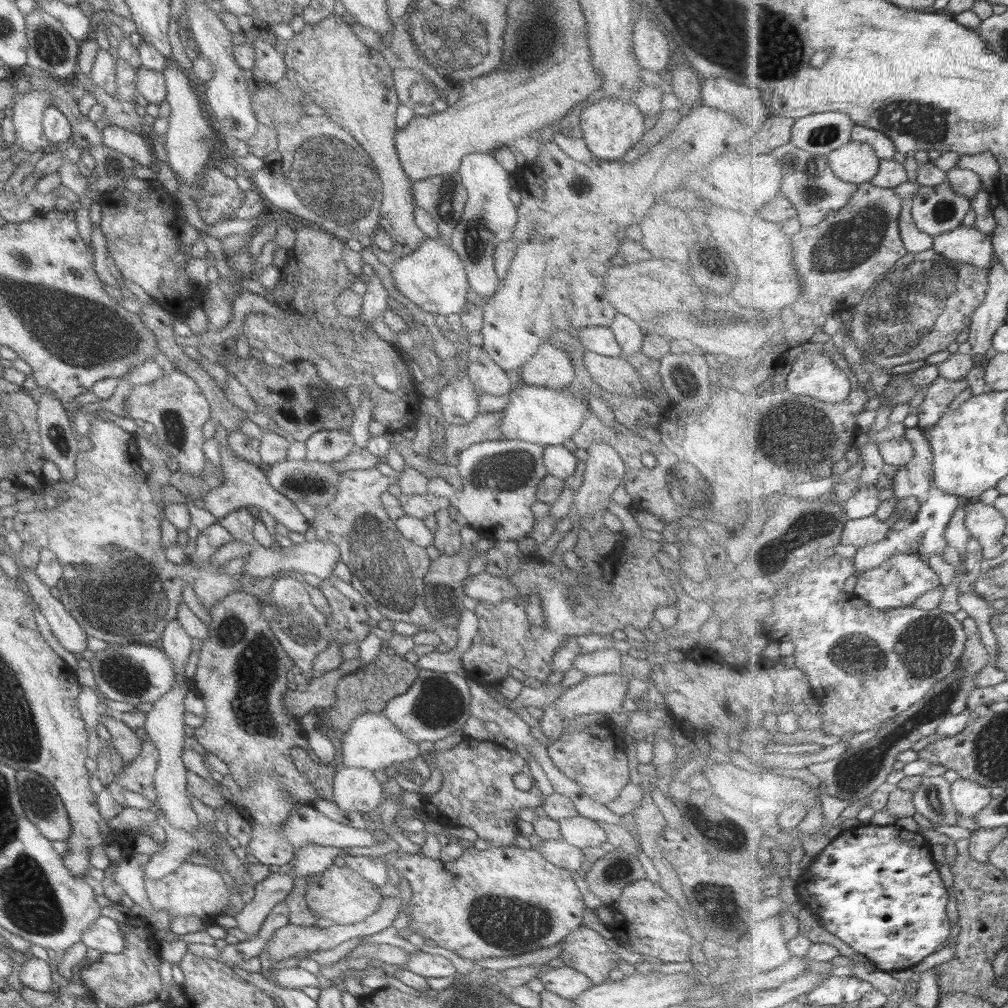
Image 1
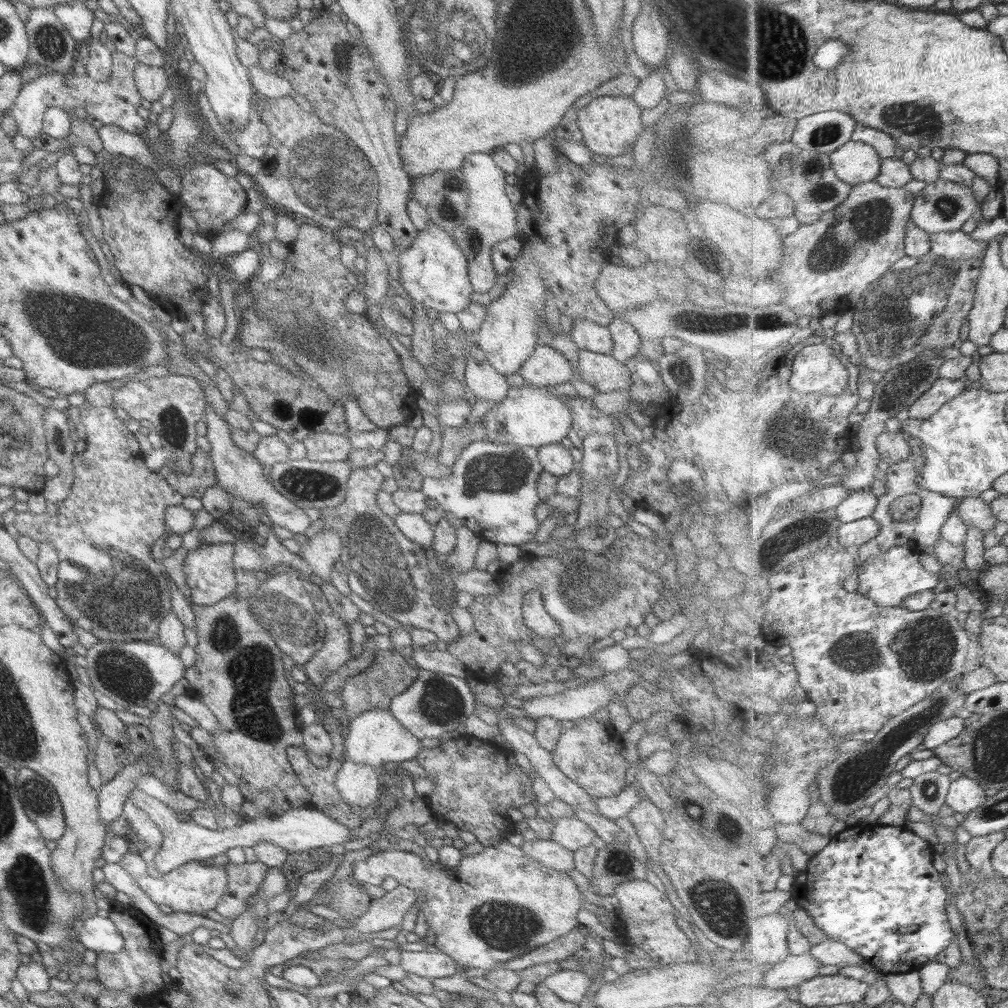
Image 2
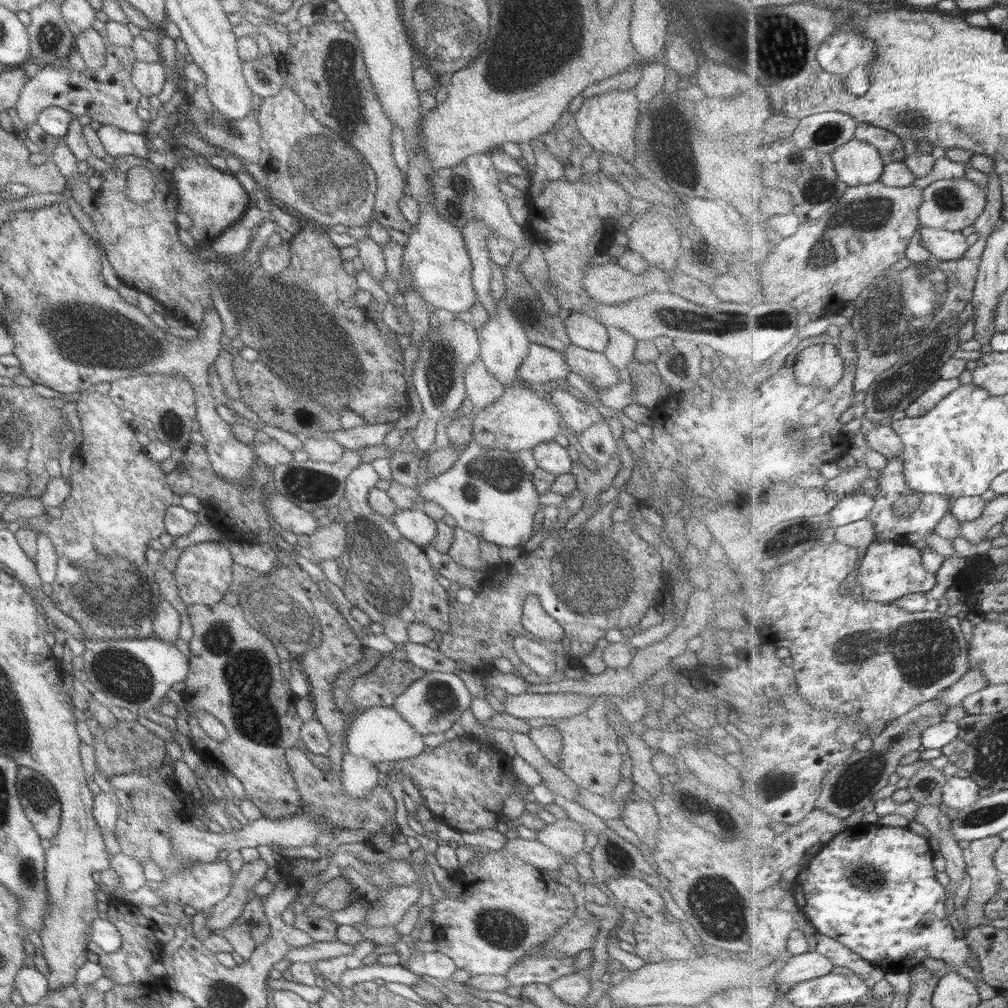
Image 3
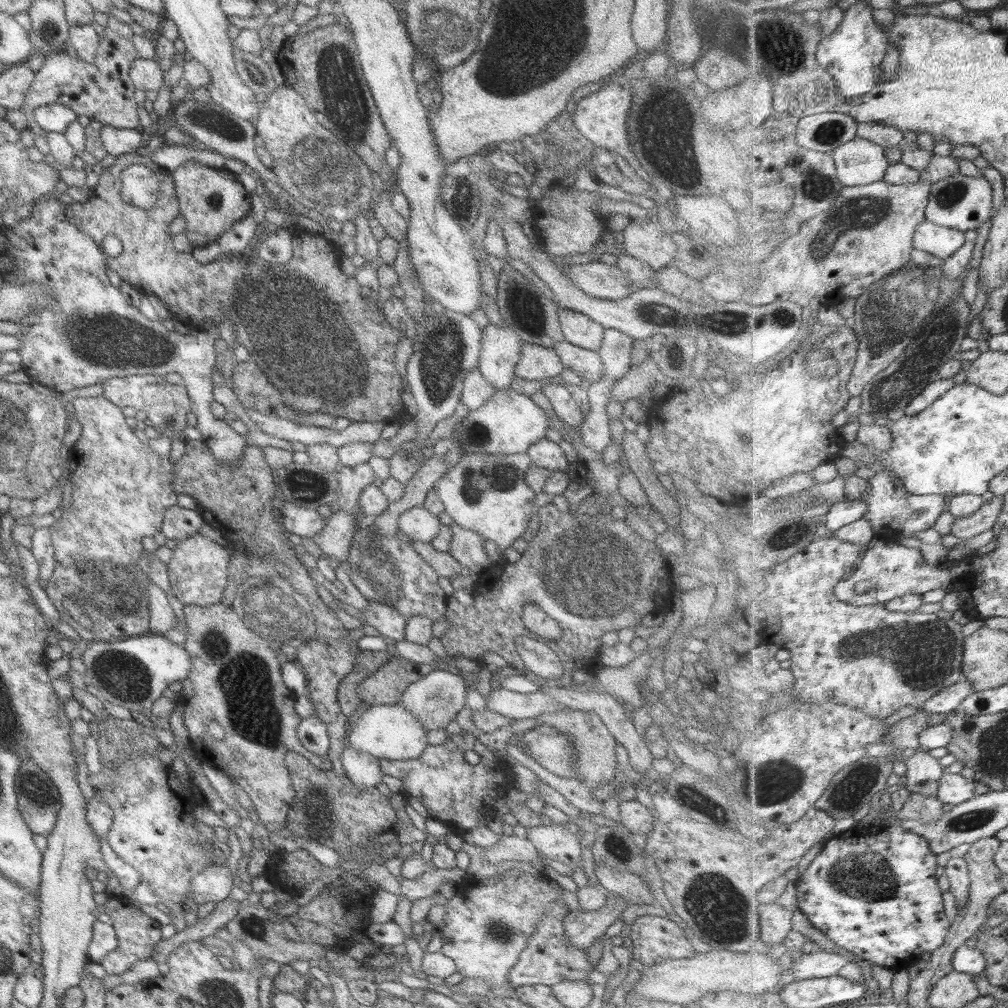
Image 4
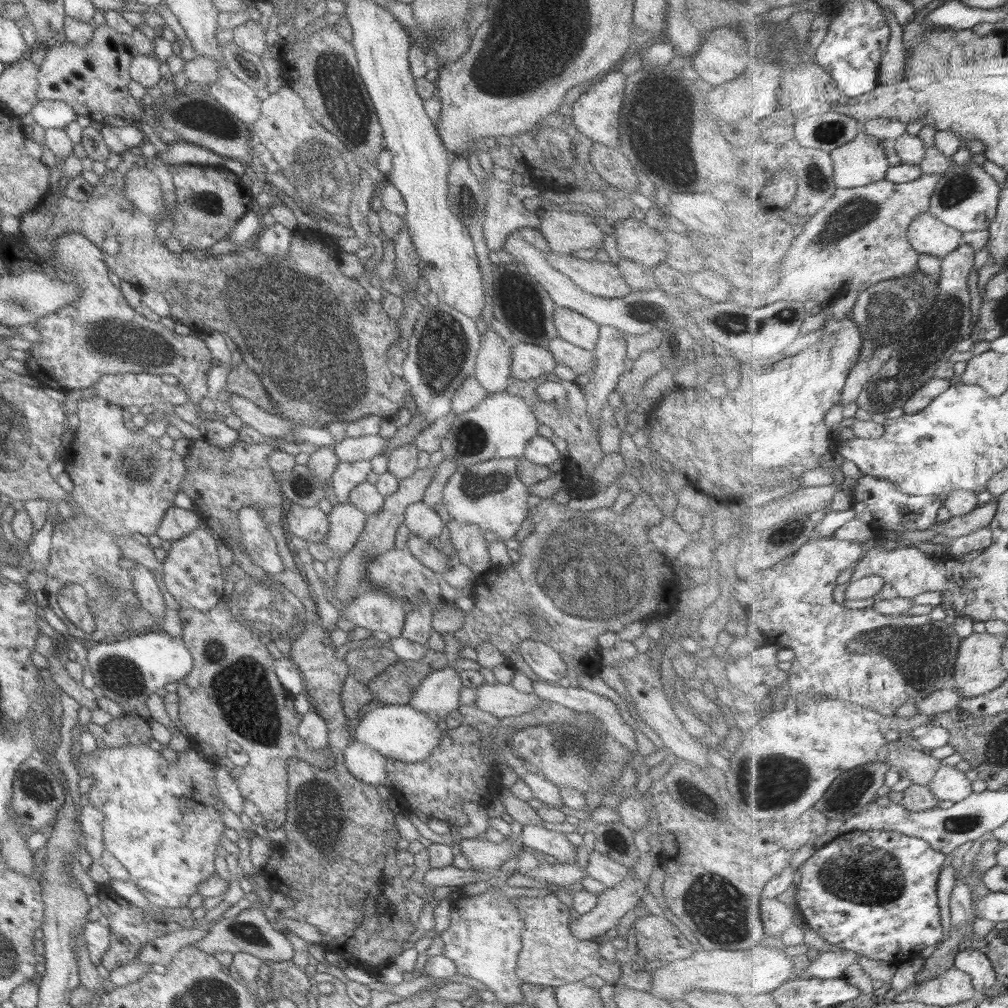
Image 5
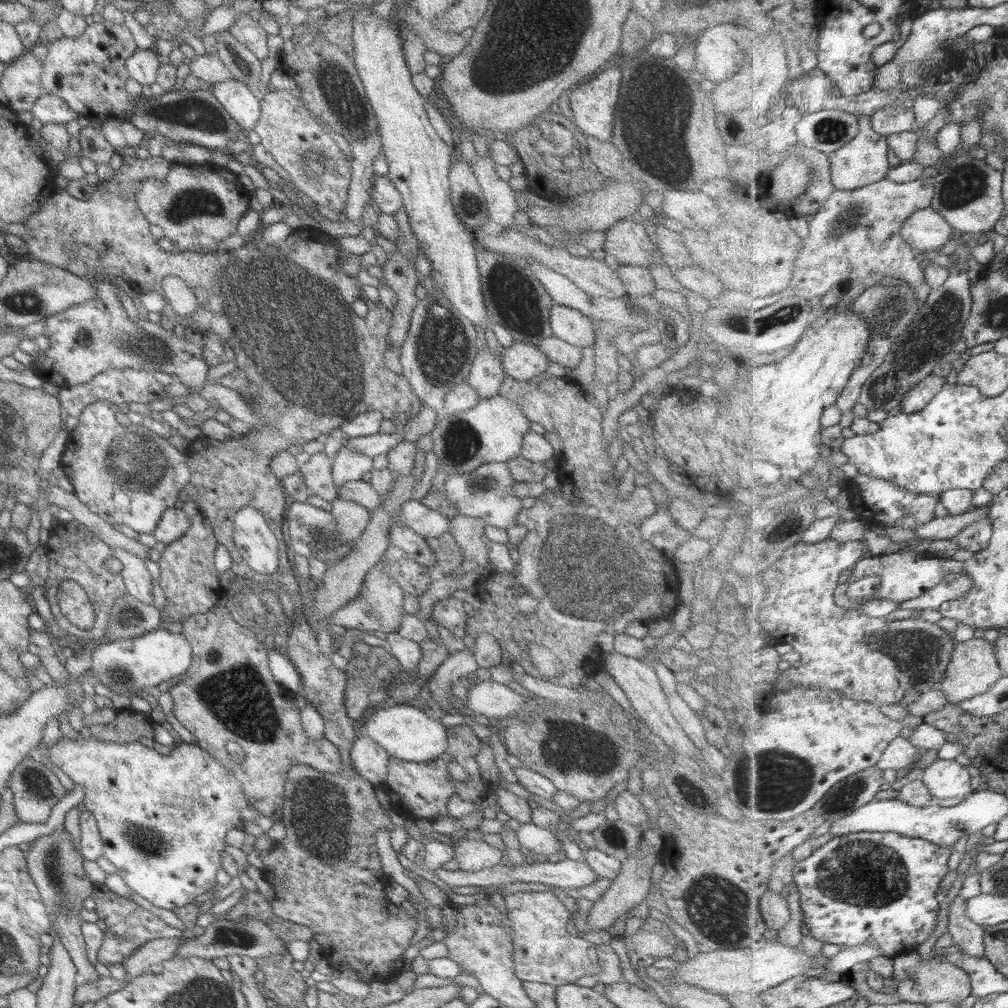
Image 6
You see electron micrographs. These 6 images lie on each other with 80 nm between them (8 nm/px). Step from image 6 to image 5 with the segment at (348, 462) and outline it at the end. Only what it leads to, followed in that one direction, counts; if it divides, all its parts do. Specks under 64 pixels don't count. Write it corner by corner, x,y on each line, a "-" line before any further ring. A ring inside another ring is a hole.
367,460
353,463
339,463
328,478
333,494
338,503
348,502
348,494
352,488
365,482
365,476
370,472

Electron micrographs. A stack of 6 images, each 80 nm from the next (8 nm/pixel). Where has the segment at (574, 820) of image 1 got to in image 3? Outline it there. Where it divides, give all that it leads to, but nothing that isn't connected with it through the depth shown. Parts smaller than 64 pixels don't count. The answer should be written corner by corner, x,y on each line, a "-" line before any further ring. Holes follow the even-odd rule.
567,818
555,820
553,824
547,824
543,829
533,833
535,842
543,844
553,854
566,861
585,849
583,838
585,831

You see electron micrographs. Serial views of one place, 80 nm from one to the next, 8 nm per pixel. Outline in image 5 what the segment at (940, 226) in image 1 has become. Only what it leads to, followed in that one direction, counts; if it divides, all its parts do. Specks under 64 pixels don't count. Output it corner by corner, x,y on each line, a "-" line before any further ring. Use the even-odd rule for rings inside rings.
972,160
968,165
953,163
951,169
939,179
929,211
945,224
961,232
988,230
997,216
1002,190
997,180
981,164

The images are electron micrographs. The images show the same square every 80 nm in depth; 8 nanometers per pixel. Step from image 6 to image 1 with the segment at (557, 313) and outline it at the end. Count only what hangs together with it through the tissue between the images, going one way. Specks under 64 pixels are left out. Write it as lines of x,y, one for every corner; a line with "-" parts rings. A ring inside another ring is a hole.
587,326
576,331
576,339
583,351
610,358
621,356
621,350
607,327

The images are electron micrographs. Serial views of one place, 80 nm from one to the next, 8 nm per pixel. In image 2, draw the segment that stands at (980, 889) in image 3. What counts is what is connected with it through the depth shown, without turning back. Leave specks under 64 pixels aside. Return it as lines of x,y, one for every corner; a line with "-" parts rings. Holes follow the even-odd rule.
1005,830
975,836
966,844
965,857
970,867
975,867
982,875
992,877
996,872
993,868
992,858
999,844
1006,840

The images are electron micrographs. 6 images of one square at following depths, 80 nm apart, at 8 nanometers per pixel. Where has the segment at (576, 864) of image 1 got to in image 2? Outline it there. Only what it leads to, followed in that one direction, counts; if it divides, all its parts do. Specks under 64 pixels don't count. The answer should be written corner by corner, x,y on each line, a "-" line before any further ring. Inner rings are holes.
537,839
535,842
524,842
517,847
527,858
553,868
555,871
567,872
573,870
572,852
549,842
547,839

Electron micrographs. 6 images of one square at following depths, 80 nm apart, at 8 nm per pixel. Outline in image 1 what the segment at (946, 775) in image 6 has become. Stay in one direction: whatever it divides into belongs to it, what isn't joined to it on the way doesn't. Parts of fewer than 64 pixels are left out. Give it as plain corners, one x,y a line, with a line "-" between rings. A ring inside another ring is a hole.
962,778
952,784
951,798
960,815
972,820
987,809
992,800
989,788

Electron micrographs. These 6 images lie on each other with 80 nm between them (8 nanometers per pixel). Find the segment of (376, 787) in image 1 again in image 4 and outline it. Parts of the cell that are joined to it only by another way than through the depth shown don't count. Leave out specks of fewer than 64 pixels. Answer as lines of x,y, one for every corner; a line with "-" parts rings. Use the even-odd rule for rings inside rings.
346,746
340,754
340,765
345,777
355,789
372,789
381,782
383,774
378,765
379,759
366,752
357,752

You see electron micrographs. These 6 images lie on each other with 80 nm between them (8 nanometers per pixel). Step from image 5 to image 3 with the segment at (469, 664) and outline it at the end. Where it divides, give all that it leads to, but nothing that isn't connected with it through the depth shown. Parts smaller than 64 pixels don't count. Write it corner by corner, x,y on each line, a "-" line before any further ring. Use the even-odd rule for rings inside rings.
426,672
405,690
398,694
391,706
394,711
415,731
415,734
443,733
457,723
462,713
467,710
472,696
465,688
466,685
451,672

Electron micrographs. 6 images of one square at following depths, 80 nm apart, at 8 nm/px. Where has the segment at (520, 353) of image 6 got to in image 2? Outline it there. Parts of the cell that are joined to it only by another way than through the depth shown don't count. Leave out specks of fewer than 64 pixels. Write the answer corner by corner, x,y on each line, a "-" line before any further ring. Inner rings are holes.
537,344
517,374
524,384
545,390
563,383
571,383
575,378
571,364
557,350

